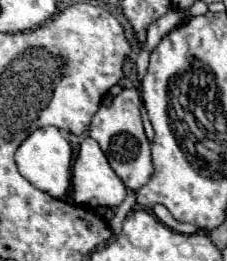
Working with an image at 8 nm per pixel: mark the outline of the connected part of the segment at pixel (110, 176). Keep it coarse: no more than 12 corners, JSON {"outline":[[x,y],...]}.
{"outline":[[93,138],[73,164],[73,200],[119,206],[129,190]]}

